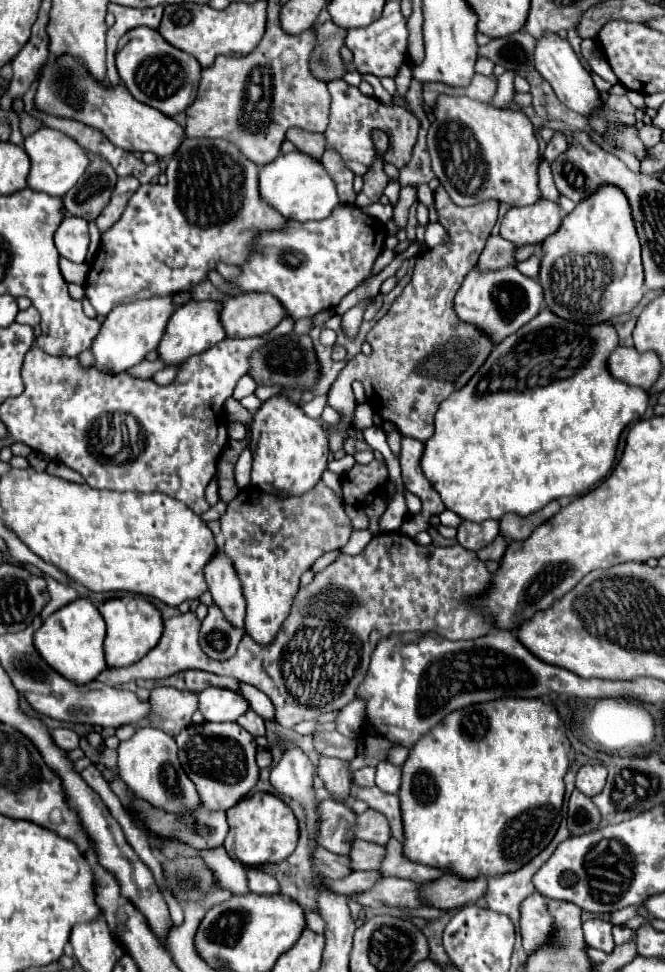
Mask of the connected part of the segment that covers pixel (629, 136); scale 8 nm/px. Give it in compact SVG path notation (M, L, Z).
M620 124L612 126L608 132L616 132L616 138L618 138L618 146L630 154L634 154L638 160L642 160L646 156L646 150L642 148L642 142L638 140L638 134L636 134L636 128L632 126L626 126L622 130L618 130Z

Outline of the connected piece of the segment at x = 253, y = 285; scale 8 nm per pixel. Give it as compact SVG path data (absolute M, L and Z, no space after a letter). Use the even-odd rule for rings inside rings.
M338 206L322 222L286 220L286 228L258 234L250 260L246 266L240 266L240 274L228 282L242 292L268 292L276 296L296 320L308 318L320 310L336 308L348 292L370 276L372 264L384 248L384 238L386 228L366 216L358 206ZM290 250L292 264L286 264L282 254Z

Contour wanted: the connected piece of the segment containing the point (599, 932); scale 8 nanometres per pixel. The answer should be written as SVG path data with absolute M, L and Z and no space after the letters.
M586 920L582 924L584 930L584 940L590 948L598 948L602 952L612 952L614 950L614 940L612 940L612 924L608 920Z

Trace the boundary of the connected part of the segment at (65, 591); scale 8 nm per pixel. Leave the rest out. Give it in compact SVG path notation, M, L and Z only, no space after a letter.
M44 576L44 578L46 578L46 582L48 582L50 600L48 600L48 604L44 606L44 610L40 612L40 618L42 618L42 620L46 620L52 612L60 610L62 606L66 606L68 602L72 602L72 600L78 598L78 592L76 592L74 588L68 588L66 584L60 584L60 582L52 580L50 576Z

